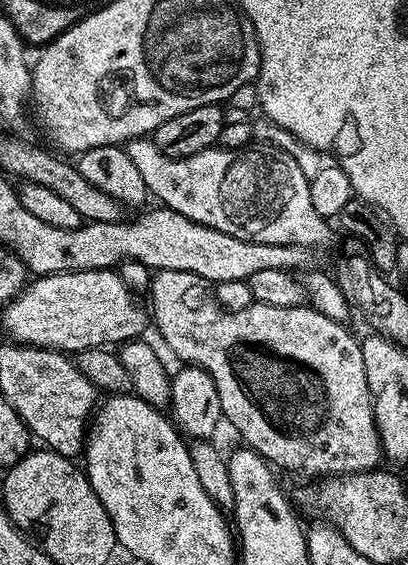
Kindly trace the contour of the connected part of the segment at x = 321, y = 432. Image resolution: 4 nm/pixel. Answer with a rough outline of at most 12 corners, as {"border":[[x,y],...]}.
{"border":[[306,304],[205,341],[226,424],[314,479],[381,461],[362,344]]}

